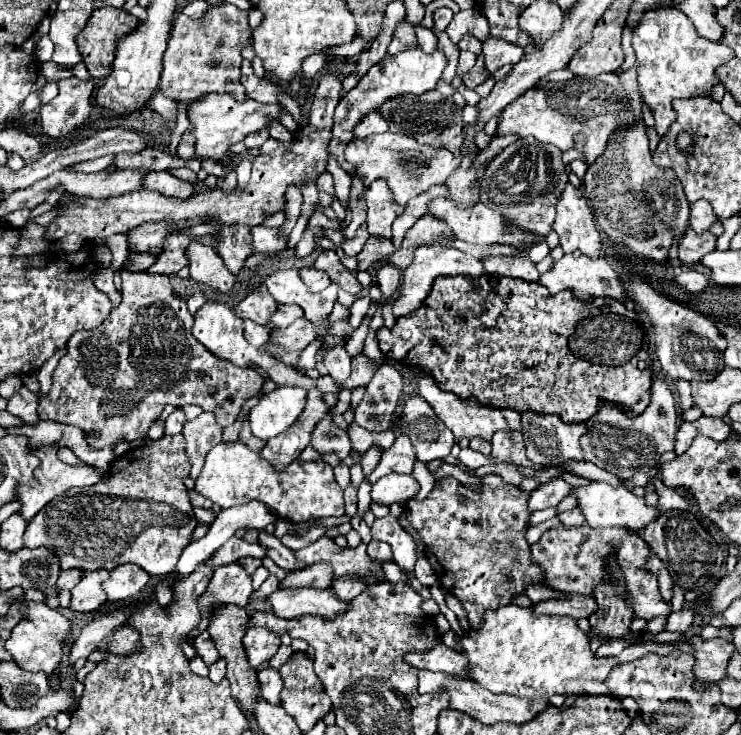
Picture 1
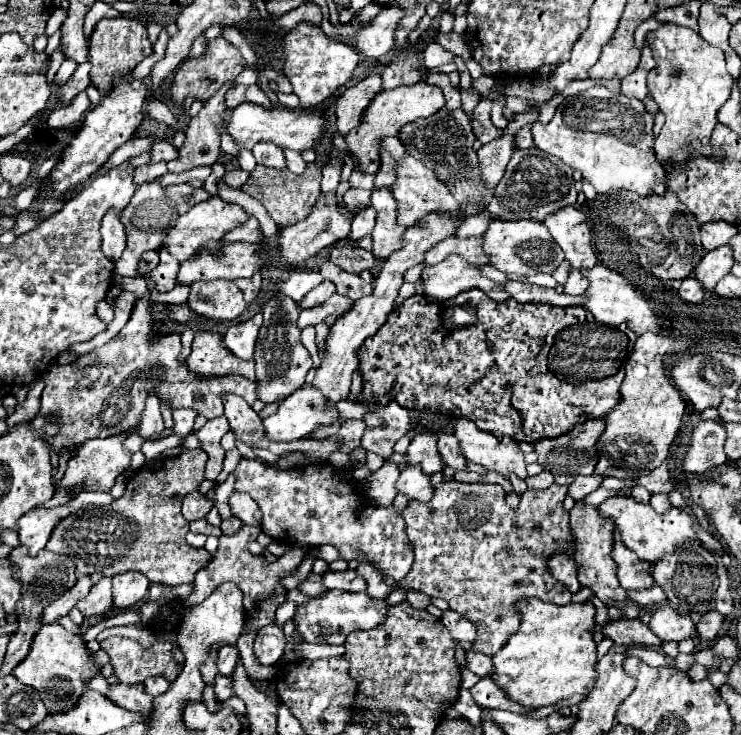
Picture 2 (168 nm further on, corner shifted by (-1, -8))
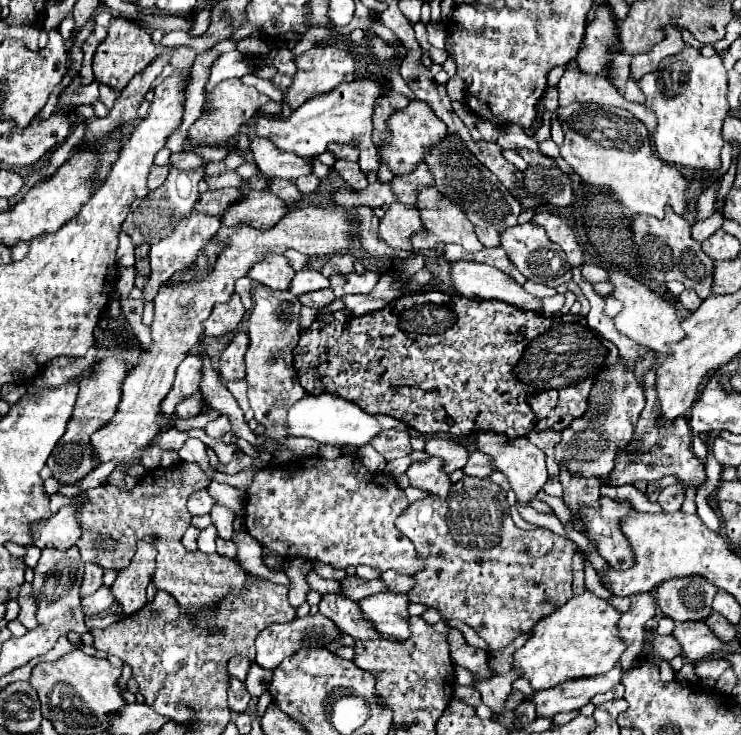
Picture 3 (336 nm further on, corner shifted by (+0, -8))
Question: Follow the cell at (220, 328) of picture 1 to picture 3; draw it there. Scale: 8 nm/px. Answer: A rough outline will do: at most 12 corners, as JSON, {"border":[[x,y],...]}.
{"border":[[188,354],[176,370],[174,386],[162,402],[164,414],[200,390],[202,362]]}

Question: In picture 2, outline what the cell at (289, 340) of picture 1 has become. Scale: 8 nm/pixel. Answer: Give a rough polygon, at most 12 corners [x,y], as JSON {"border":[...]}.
{"border":[[263,304],[259,400],[285,400],[313,366],[295,304]]}

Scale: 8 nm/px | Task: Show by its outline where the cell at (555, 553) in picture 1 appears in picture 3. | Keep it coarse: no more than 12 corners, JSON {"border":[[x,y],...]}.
{"border":[[702,620],[676,624],[672,636],[690,662],[722,648]]}

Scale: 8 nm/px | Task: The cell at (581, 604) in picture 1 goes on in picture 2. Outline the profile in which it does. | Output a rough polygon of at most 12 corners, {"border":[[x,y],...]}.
{"border":[[617,620],[603,628],[615,644],[661,648],[641,620]]}

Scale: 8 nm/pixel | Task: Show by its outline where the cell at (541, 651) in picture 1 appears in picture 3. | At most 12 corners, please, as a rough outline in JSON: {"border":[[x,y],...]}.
{"border":[[586,590],[534,624],[512,668],[534,690],[606,674],[620,612]]}

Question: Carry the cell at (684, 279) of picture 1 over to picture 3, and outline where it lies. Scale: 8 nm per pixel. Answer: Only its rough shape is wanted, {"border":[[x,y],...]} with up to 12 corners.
{"border":[[684,290],[680,302],[688,310],[698,310],[702,298],[694,290]]}

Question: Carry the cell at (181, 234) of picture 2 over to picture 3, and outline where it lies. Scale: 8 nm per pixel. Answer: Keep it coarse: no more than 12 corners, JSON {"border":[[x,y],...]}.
{"border":[[250,192],[222,214],[222,228],[270,228],[288,212],[270,192]]}

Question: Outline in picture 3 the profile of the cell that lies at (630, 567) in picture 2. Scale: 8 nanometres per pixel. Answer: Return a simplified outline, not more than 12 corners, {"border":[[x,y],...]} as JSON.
{"border":[[600,498],[582,508],[598,554],[614,570],[635,562],[618,526],[632,506]]}

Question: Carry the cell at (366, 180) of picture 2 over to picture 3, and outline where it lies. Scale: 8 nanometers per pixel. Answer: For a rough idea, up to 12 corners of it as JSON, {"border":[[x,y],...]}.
{"border":[[354,80],[290,118],[254,116],[254,136],[302,158],[330,142],[378,172],[372,108],[382,82]]}

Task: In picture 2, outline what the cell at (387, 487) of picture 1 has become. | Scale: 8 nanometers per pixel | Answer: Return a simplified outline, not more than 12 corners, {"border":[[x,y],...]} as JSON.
{"border":[[407,466],[397,490],[421,502],[431,500],[433,484],[419,466]]}

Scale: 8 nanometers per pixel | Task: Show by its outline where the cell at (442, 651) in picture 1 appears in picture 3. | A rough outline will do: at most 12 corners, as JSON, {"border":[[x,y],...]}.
{"border":[[620,664],[608,674],[570,680],[534,692],[538,716],[580,710],[592,696],[612,690]]}

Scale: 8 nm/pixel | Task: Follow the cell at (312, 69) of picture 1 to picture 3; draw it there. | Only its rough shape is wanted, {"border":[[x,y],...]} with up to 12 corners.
{"border":[[328,144],[336,158],[358,162],[356,144]]}

